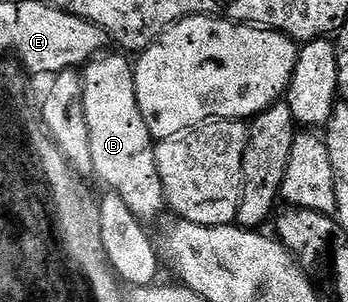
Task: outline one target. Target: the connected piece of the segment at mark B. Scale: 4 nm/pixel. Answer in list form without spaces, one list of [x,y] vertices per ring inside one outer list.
[[[115,53],[93,57],[82,70],[92,174],[100,177],[111,193],[122,196],[132,214],[147,220],[166,210],[162,180],[156,167],[156,147],[138,108],[133,63],[127,62],[123,53]]]

